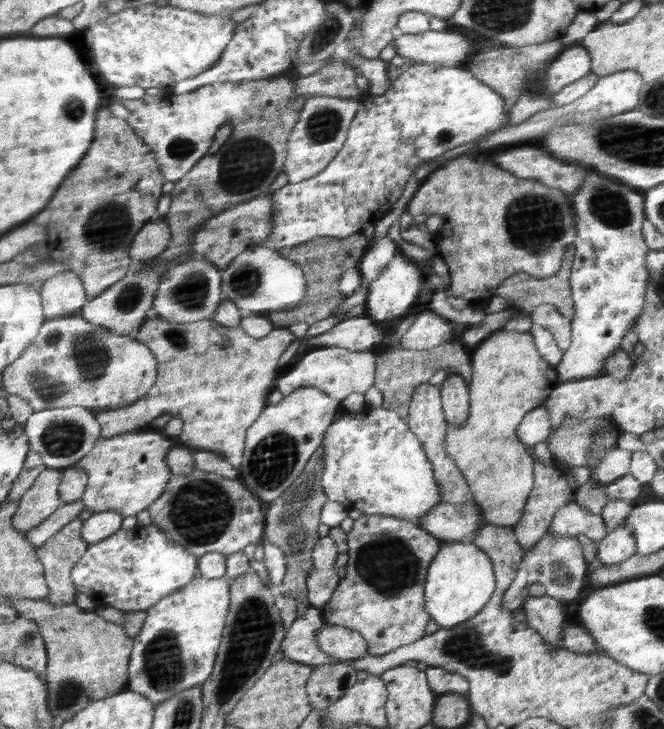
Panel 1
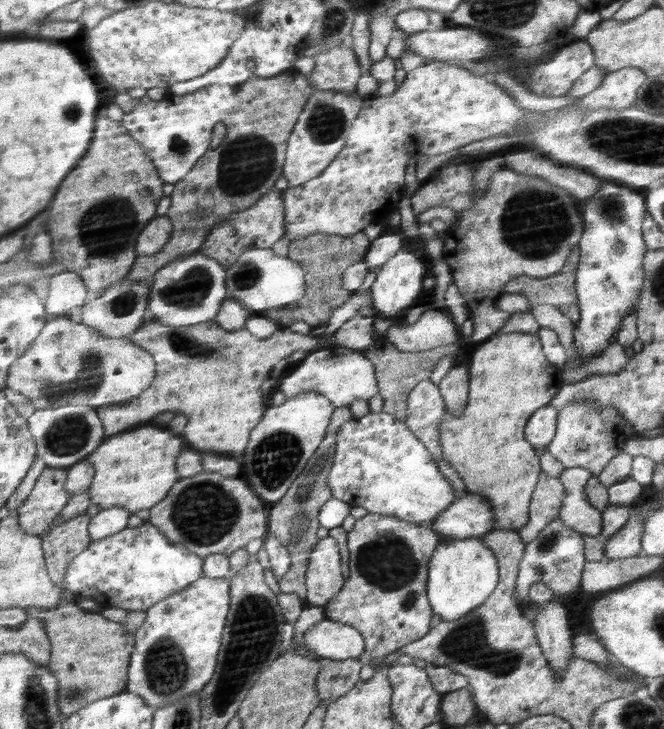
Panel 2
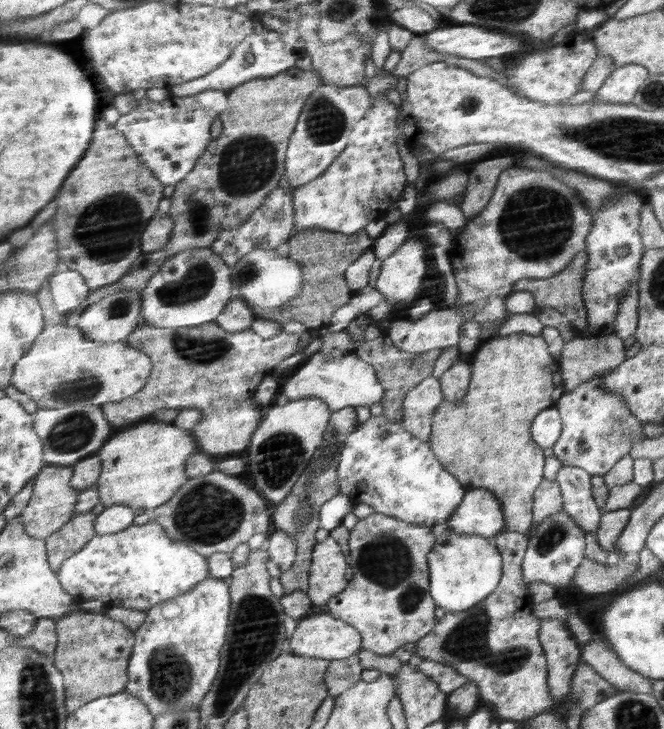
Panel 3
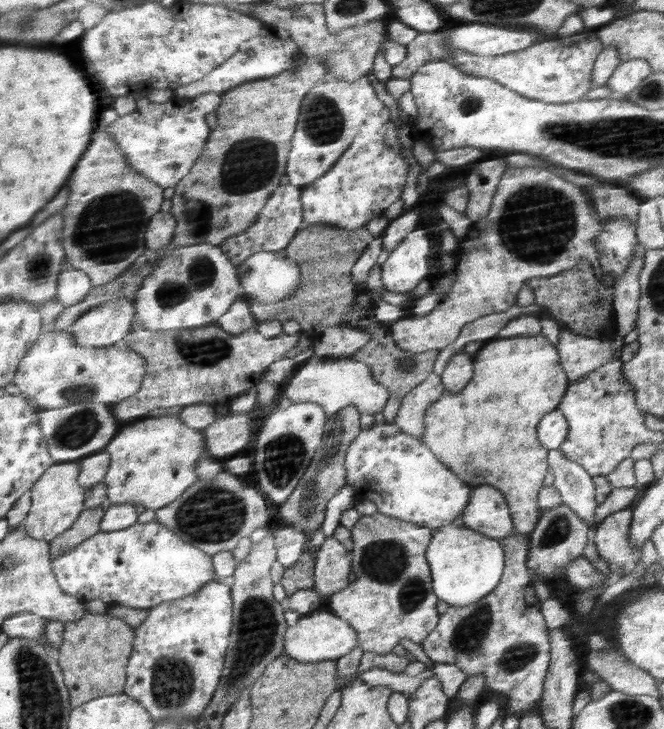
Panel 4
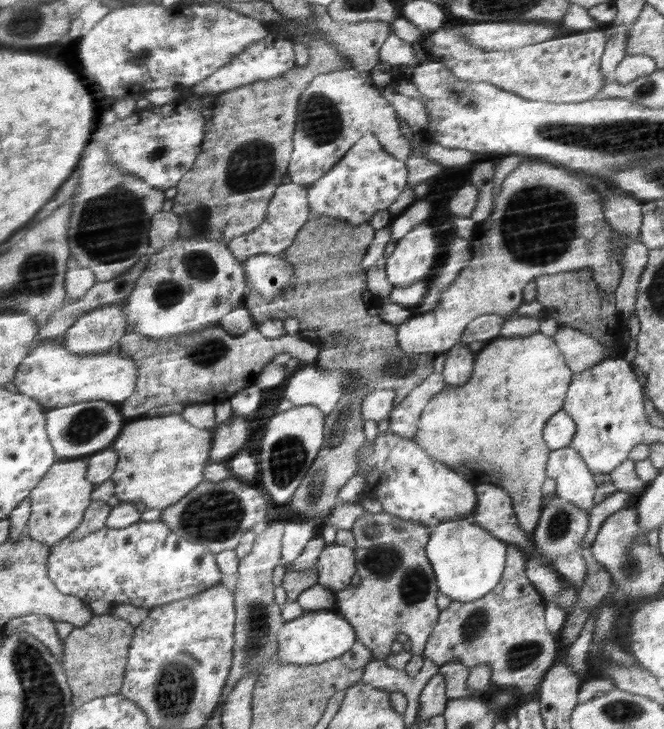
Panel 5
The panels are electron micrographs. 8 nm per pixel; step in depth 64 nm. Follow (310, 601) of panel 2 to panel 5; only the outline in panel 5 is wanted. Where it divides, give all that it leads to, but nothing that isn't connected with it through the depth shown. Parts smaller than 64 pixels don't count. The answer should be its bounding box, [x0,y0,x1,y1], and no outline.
[316,544,357,593]

